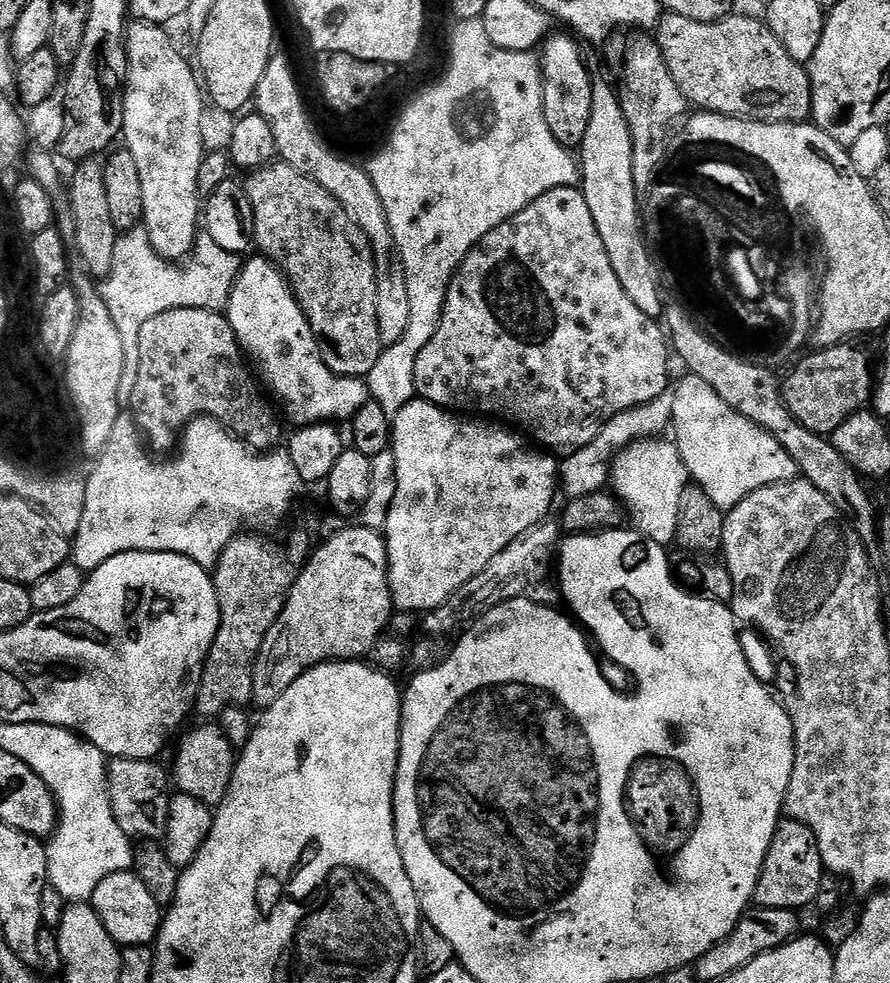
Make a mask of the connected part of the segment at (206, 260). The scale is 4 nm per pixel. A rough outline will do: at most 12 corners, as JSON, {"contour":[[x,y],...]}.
{"contour":[[143,227],[117,239],[99,290],[118,338],[121,389],[136,385],[138,334],[166,310],[224,312],[237,253],[197,235],[181,264]]}

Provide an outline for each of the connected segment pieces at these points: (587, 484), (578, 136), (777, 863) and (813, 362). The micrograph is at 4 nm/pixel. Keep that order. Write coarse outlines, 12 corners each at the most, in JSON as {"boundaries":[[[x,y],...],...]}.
{"boundaries":[[[675,389],[616,414],[563,457],[567,499],[601,491],[612,459],[670,427]],[[571,35],[538,59],[546,126],[576,150],[590,126],[593,73]],[[781,819],[756,883],[762,908],[815,905],[814,830]],[[855,343],[812,353],[782,384],[794,418],[831,437],[873,399]]]}

